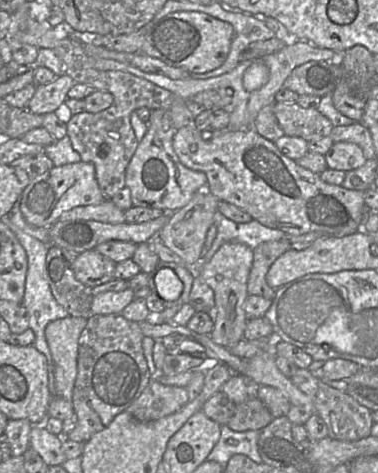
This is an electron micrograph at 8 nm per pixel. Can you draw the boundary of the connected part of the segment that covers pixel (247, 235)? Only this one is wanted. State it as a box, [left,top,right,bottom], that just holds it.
[202,211,285,263]

